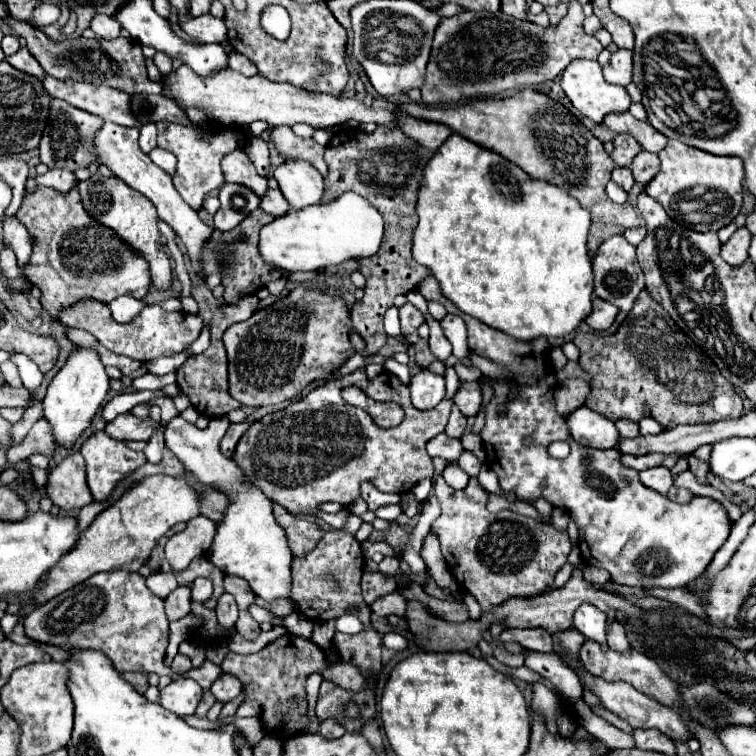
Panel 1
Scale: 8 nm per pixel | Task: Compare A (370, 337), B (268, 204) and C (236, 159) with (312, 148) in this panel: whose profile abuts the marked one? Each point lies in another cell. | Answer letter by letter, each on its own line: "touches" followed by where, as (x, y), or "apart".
A: touches (325, 161)
B: apart
C: apart

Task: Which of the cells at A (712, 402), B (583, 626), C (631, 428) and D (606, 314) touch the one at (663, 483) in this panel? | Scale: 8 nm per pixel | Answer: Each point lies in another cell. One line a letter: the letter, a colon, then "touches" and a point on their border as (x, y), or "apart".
A: apart
B: apart
C: apart
D: apart

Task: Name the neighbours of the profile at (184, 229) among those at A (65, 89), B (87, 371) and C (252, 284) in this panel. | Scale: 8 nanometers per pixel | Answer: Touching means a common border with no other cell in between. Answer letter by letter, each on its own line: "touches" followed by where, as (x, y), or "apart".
A: touches (120, 125)
B: apart
C: touches (202, 252)

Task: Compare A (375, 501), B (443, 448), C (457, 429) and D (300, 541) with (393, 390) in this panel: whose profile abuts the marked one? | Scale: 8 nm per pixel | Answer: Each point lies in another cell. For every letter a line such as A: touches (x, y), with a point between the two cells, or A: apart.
A: touches (376, 489)
B: touches (428, 441)
C: touches (448, 417)
D: touches (289, 511)

